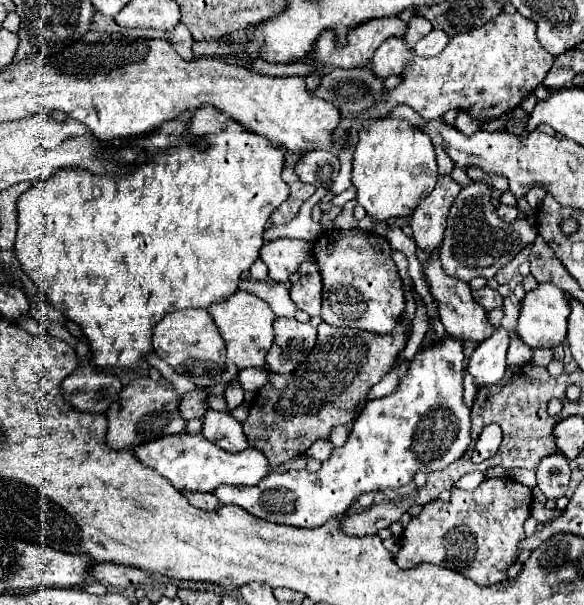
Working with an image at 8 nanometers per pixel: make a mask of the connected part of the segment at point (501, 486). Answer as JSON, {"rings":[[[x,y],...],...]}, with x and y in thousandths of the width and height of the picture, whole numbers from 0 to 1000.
{"rings":[[[832,790],[808,813],[777,807],[767,830],[743,826],[699,863],[675,926],[688,942],[726,929],[750,932],[795,949],[822,969],[870,959],[870,939],[890,916],[887,899],[901,889],[894,869],[908,853],[908,833],[908,807],[877,790]]]}

